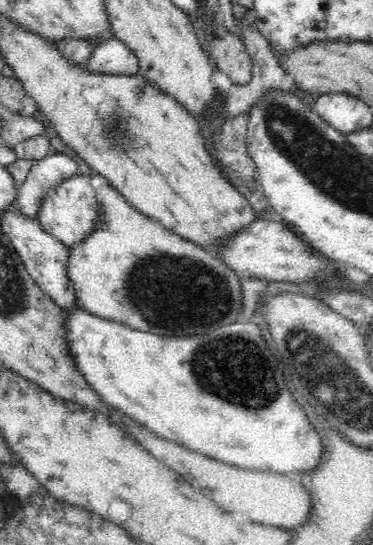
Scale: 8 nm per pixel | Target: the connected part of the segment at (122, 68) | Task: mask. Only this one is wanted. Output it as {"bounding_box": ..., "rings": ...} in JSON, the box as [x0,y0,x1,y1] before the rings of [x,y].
{"bounding_box":[88,37,140,75],"rings":[[[109,37],[99,43],[88,61],[92,73],[135,75],[140,70],[137,56],[120,39]]]}

